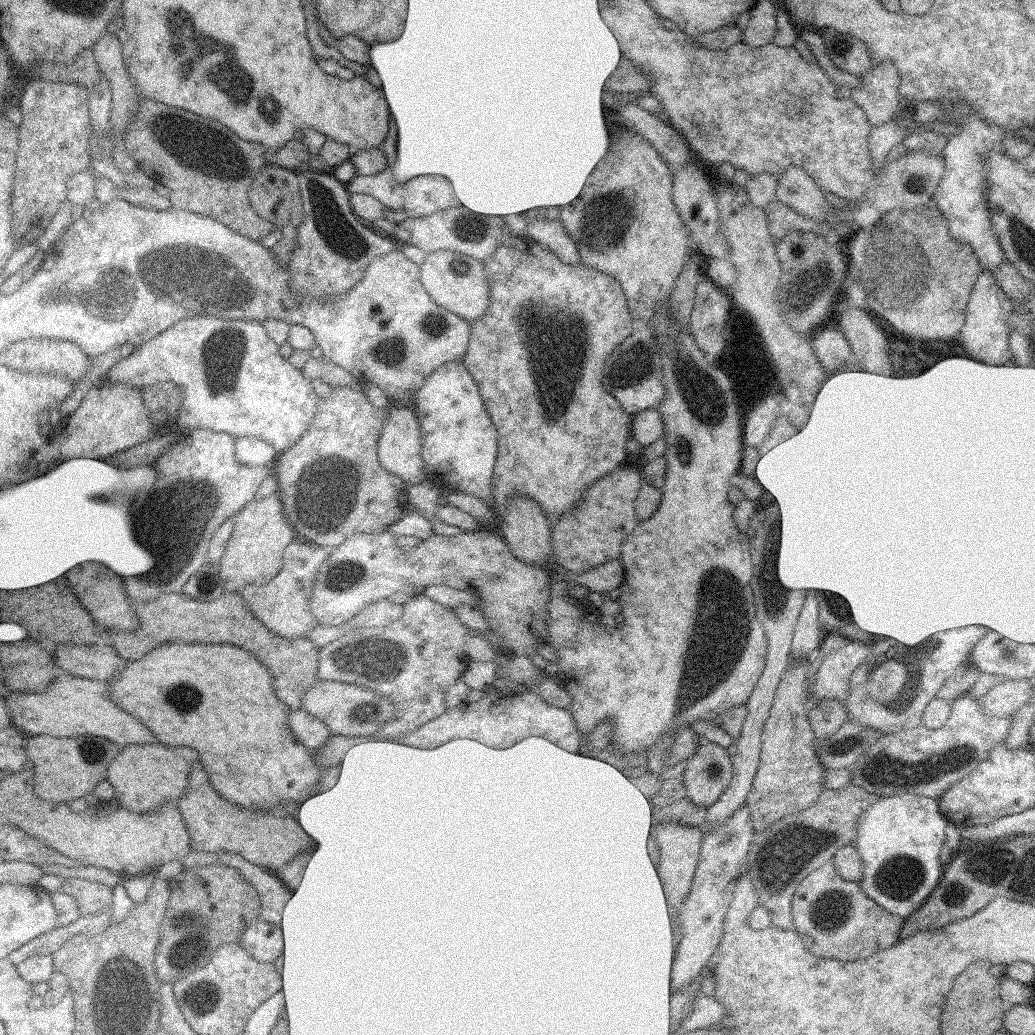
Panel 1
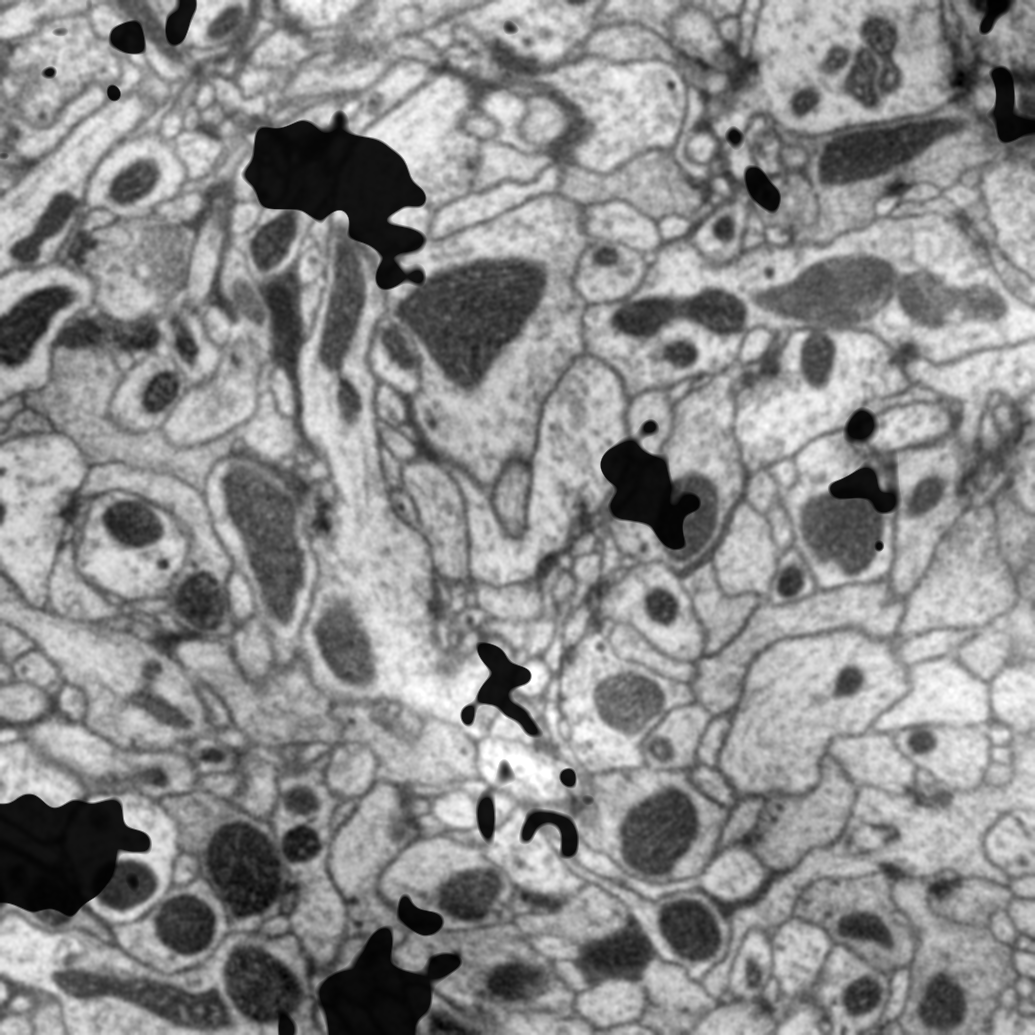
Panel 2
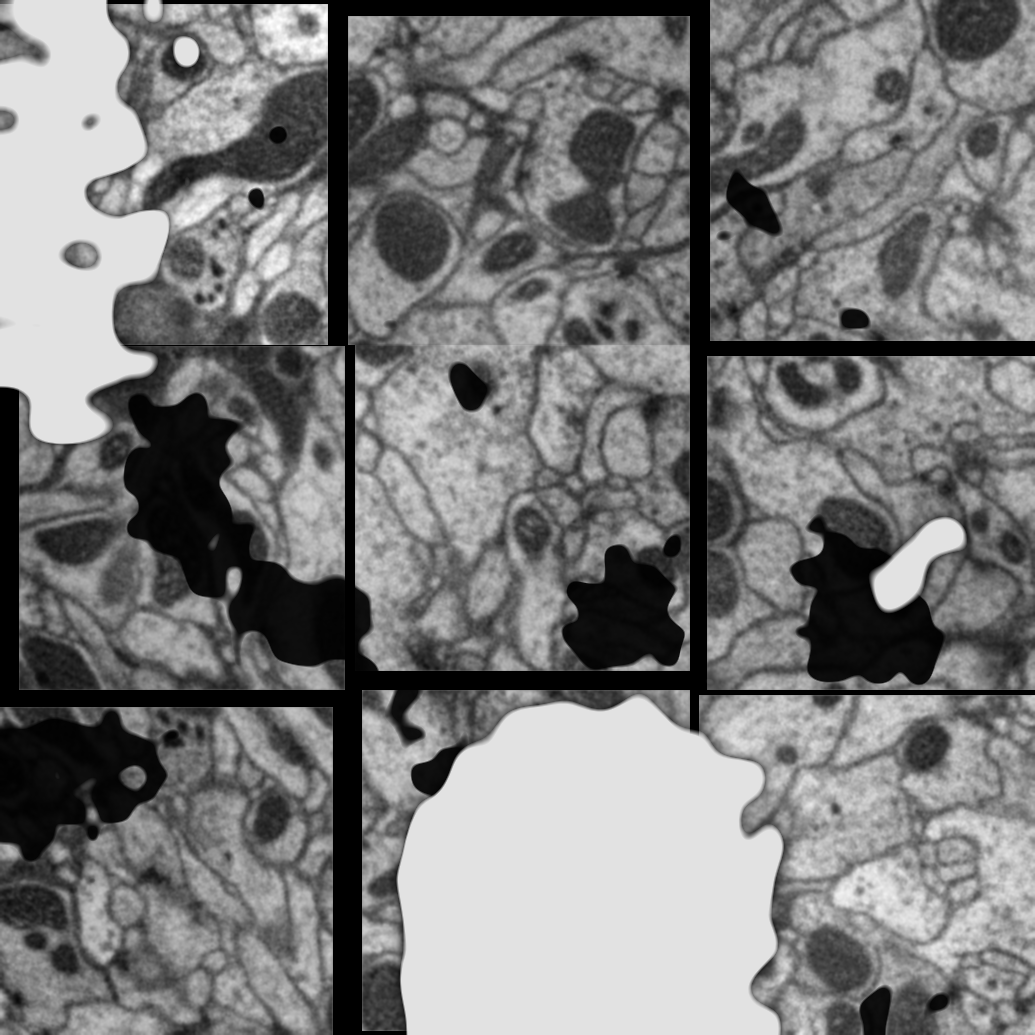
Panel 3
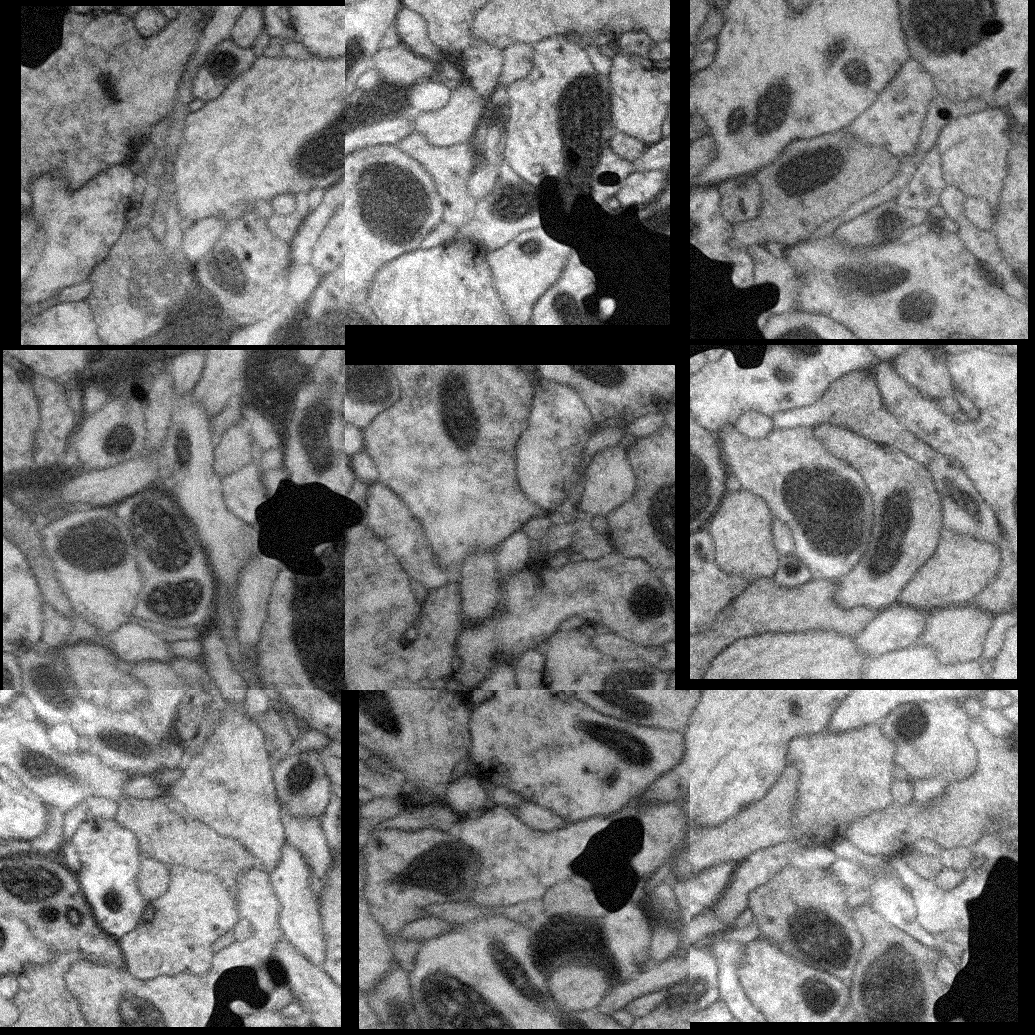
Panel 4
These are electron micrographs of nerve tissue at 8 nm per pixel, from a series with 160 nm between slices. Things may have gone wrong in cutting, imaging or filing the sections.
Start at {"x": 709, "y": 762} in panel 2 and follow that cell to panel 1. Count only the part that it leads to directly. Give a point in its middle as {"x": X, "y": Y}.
{"x": 307, "y": 730}

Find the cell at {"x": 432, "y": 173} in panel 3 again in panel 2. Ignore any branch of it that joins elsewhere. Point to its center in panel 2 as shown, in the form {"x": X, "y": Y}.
{"x": 546, "y": 128}

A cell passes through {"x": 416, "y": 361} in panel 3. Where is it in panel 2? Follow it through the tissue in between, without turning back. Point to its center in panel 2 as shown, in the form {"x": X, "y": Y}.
{"x": 493, "y": 320}

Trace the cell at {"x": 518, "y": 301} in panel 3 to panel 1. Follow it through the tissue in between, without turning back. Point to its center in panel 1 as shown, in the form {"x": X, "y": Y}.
{"x": 460, "y": 285}

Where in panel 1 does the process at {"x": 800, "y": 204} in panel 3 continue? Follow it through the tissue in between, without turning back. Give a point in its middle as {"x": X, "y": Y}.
{"x": 205, "y": 167}

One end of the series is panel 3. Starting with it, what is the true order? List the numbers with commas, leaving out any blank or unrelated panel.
3, 4, 1, 2

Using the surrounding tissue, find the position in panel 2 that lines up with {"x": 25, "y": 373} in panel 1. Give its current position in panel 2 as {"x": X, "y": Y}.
{"x": 1004, "y": 377}

